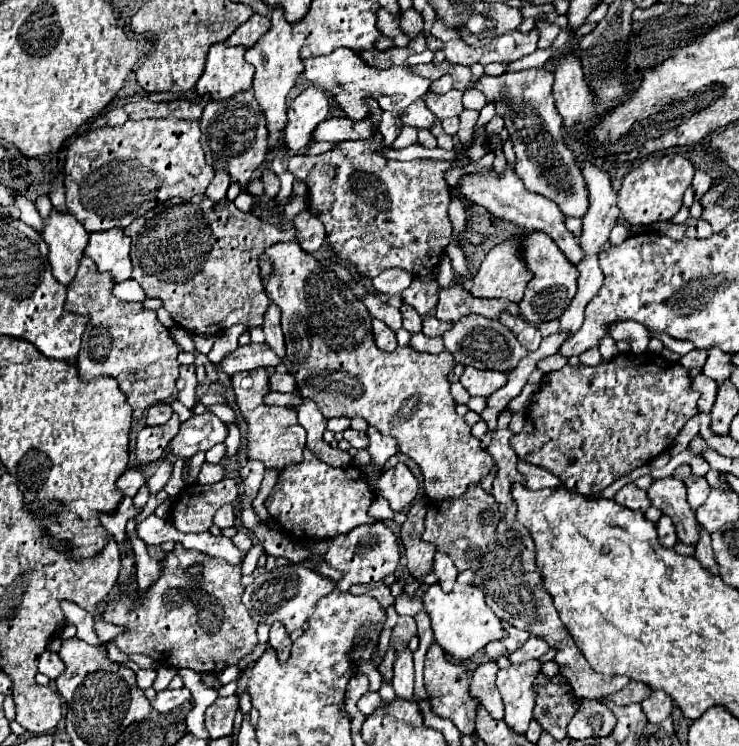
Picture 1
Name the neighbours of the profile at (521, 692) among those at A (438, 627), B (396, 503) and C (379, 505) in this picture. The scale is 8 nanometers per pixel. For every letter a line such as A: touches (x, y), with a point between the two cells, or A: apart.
A: apart
B: apart
C: apart

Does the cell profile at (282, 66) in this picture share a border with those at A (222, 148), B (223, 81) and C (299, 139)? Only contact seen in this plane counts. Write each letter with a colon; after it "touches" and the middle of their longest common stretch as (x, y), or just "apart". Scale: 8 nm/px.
A: touches (265, 118)
B: touches (253, 67)
C: touches (287, 118)

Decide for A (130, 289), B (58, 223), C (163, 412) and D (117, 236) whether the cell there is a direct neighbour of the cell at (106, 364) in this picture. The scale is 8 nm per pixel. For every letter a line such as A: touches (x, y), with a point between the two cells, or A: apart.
A: touches (123, 299)
B: touches (77, 270)
C: touches (156, 403)
D: touches (99, 270)

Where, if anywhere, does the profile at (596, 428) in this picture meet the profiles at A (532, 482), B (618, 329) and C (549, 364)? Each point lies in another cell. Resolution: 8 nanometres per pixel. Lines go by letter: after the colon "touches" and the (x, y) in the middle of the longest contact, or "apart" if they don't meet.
A: touches (545, 469)
B: touches (638, 354)
C: touches (556, 370)

